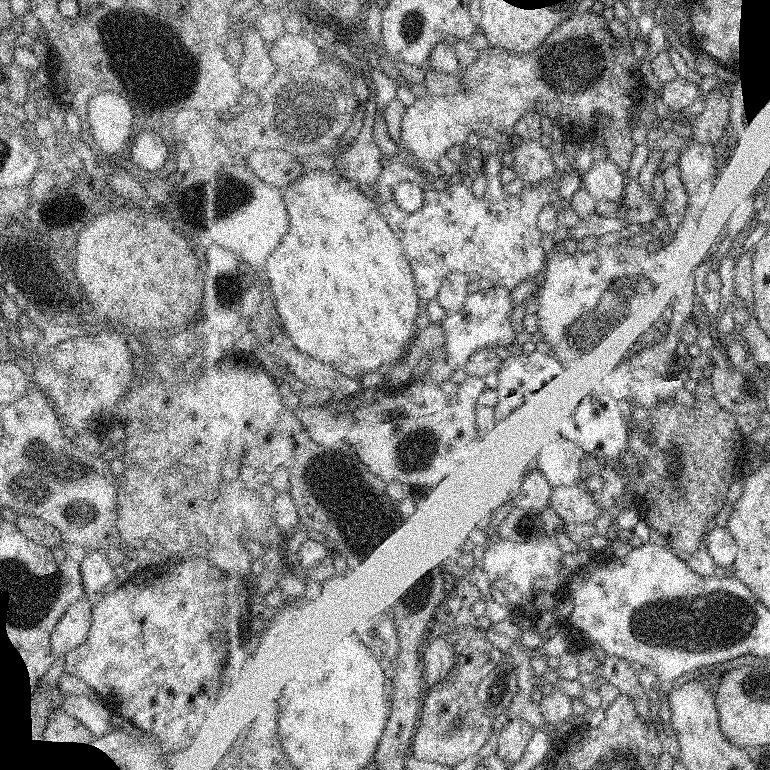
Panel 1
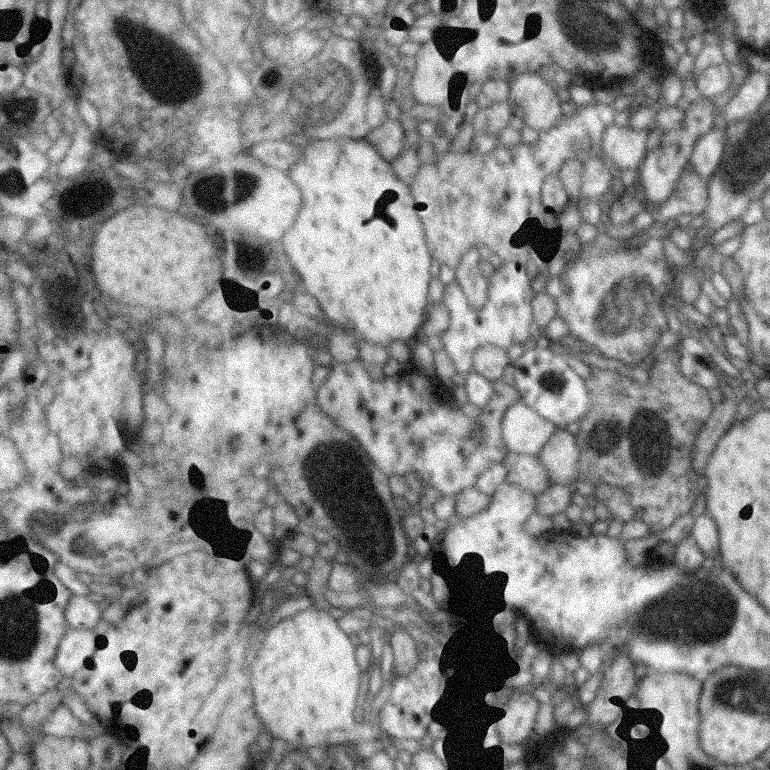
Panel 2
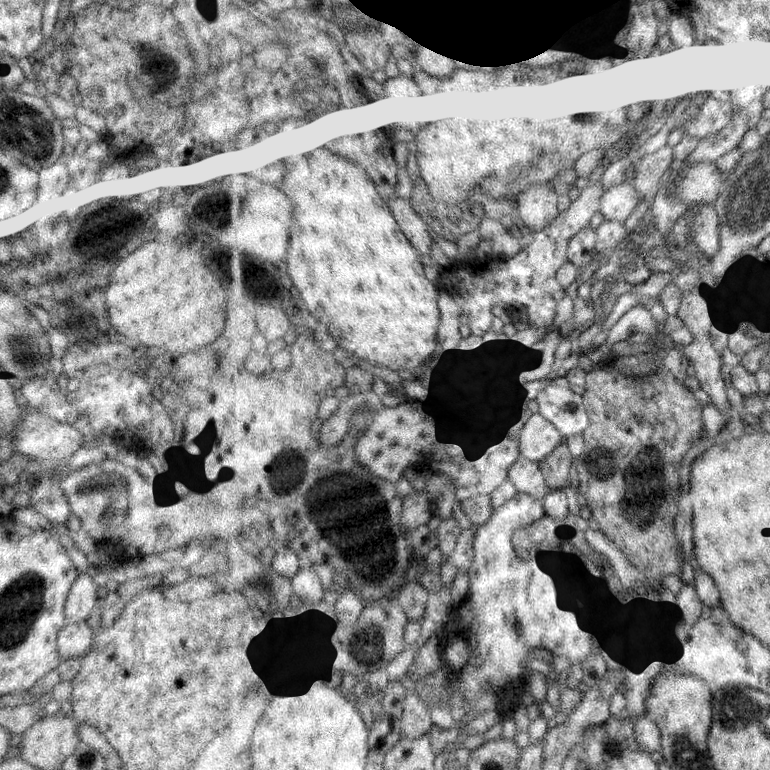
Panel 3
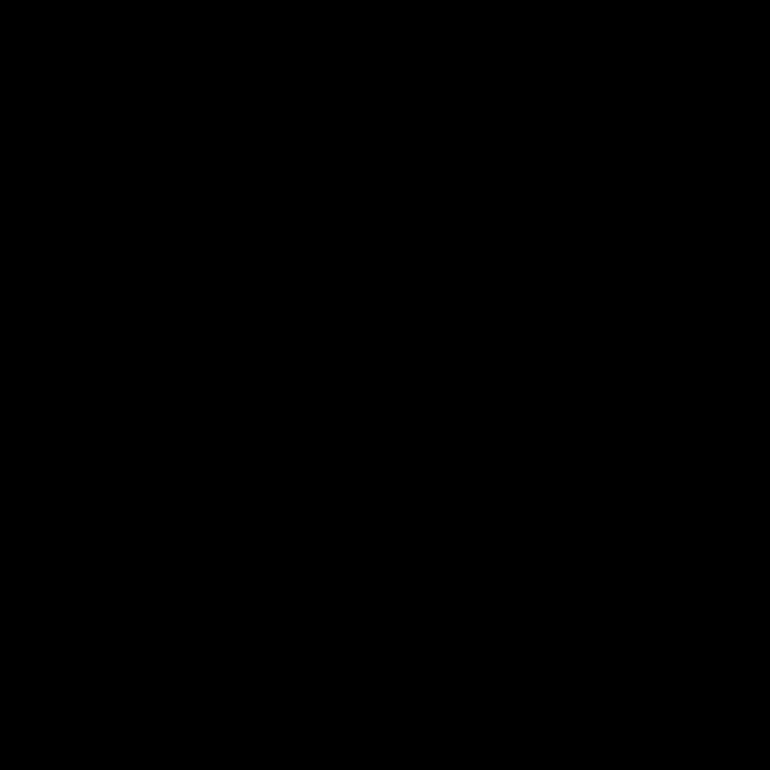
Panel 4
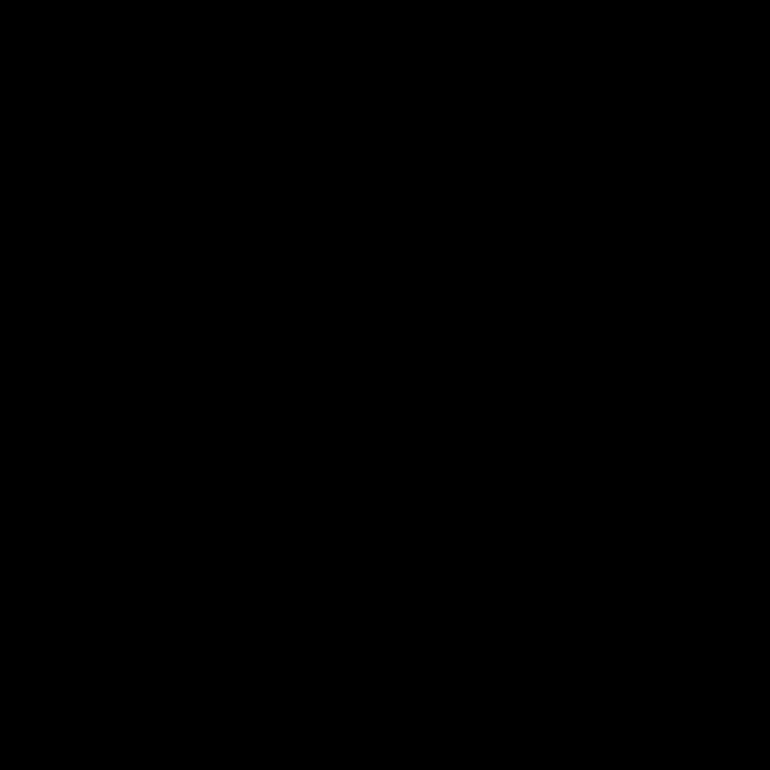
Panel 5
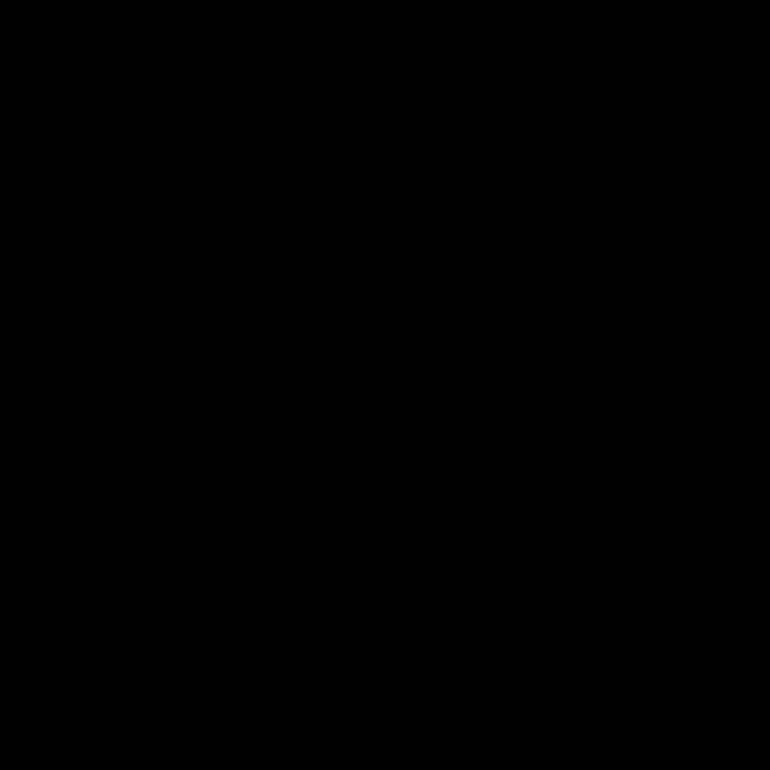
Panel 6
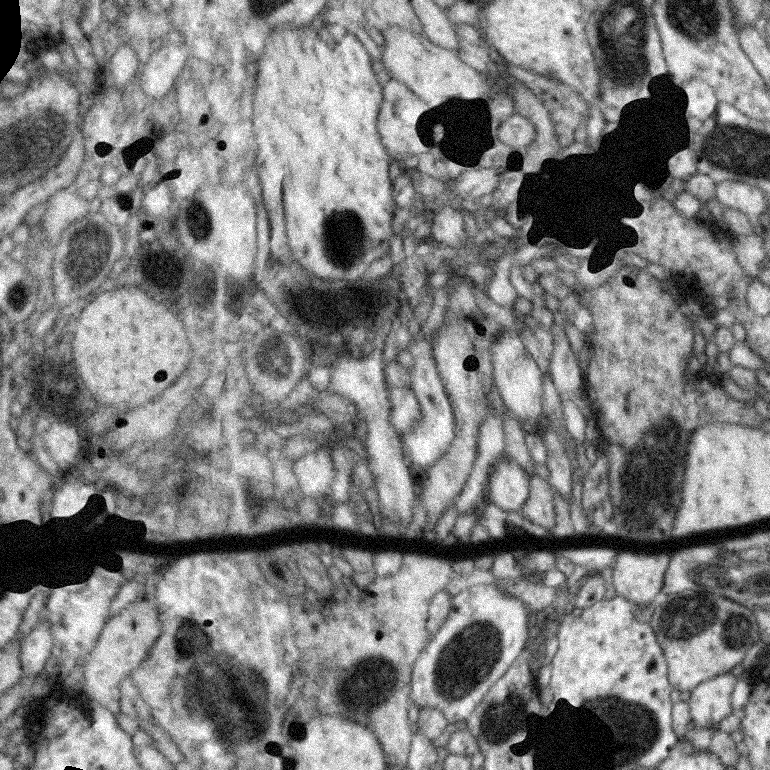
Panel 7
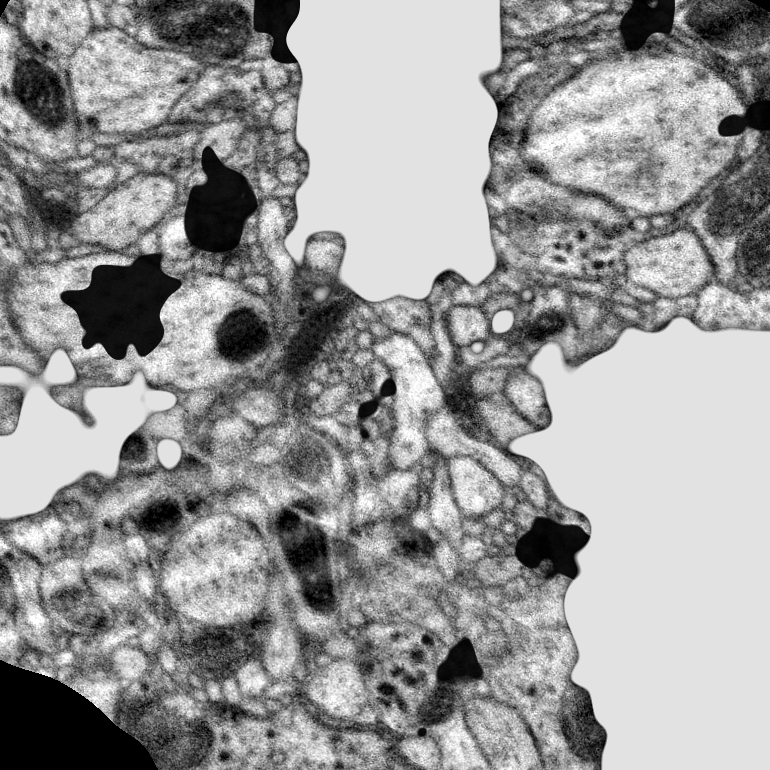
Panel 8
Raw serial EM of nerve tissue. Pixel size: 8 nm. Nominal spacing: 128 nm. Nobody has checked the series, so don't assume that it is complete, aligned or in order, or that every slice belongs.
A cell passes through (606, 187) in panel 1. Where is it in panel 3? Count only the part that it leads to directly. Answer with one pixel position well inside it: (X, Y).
(621, 200)

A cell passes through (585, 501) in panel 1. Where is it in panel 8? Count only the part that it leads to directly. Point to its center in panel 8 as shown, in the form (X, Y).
(468, 323)

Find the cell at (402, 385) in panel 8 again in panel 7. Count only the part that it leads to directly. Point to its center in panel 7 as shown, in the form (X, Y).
(437, 409)

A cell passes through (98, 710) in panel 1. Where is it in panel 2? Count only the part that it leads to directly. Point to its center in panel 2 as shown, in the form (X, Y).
(61, 723)

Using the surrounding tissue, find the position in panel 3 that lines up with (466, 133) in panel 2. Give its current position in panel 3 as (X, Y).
(479, 239)

